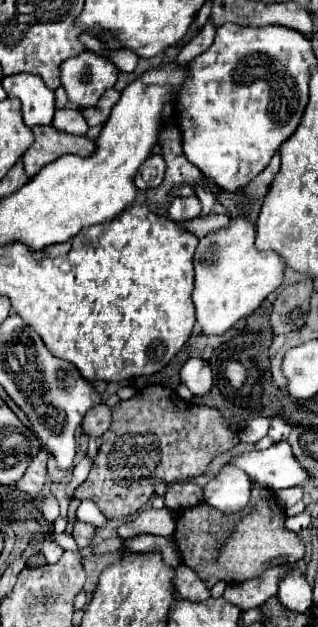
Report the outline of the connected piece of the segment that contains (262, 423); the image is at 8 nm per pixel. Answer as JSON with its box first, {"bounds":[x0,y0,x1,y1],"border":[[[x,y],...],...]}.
{"bounds":[239,418,271,444],"border":[[[255,418],[255,420],[251,420],[239,434],[241,442],[255,444],[257,440],[261,440],[269,430],[269,422],[271,422],[271,418]]]}

